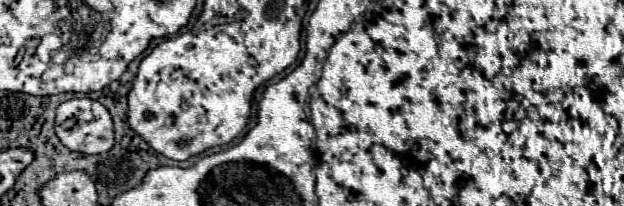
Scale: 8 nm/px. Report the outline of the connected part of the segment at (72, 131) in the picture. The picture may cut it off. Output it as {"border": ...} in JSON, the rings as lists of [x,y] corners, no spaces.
{"border":[[[73,98],[57,106],[55,132],[59,140],[69,148],[81,154],[101,154],[113,148],[113,120],[109,110],[97,100],[91,98]]]}

